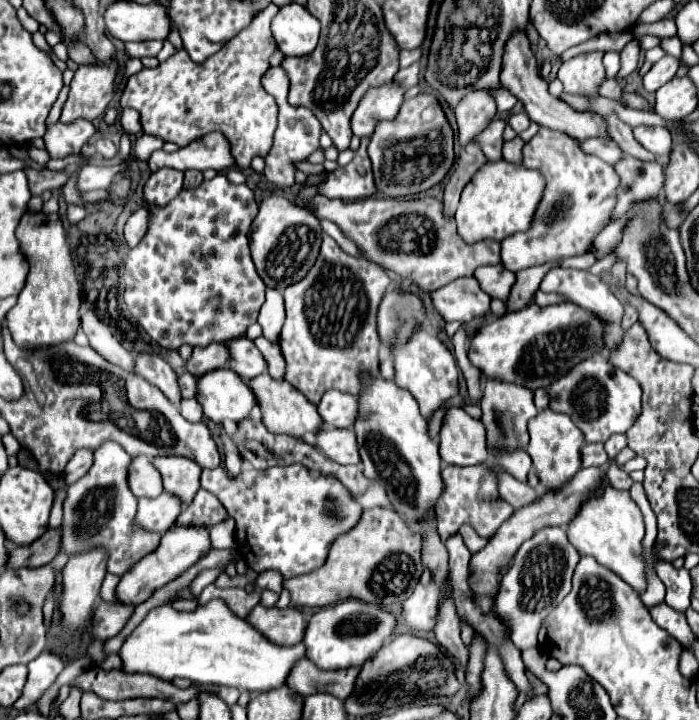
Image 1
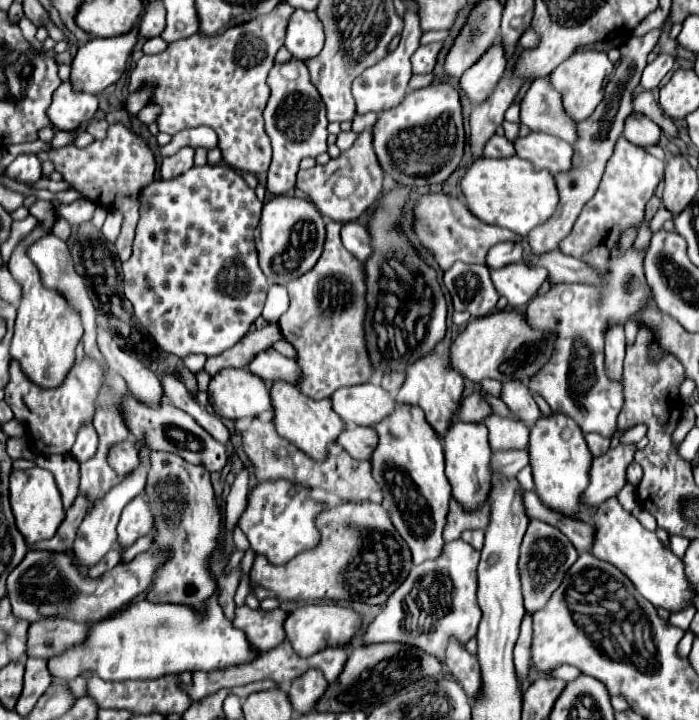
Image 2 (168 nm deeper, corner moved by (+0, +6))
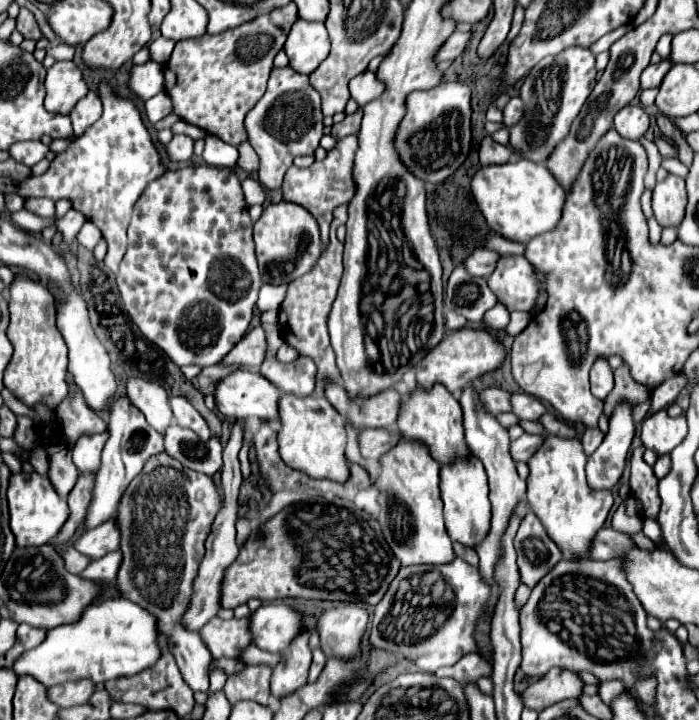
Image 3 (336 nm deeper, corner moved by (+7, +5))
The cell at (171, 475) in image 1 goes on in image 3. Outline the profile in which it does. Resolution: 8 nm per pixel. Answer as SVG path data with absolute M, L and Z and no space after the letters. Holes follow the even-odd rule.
M162 452L152 456L142 468L142 474L130 482L118 504L118 514L112 518L118 522L122 534L122 566L116 576L116 590L122 598L156 614L158 630L170 636L170 652L194 692L208 692L212 654L206 650L206 644L202 644L200 634L184 630L178 620L188 606L192 580L198 574L204 542L218 514L218 504L222 508L222 496L210 476L188 470Z

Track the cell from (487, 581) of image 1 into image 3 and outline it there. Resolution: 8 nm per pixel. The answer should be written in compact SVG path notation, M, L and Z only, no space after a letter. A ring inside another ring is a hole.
M614 406L614 414L608 420L608 432L604 442L588 456L586 476L588 484L598 490L610 490L618 484L624 468L628 448L634 438L634 420L632 420L632 406Z

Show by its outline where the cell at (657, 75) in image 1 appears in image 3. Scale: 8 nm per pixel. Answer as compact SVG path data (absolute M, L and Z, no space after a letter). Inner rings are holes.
M660 60L658 64L650 64L642 72L642 88L658 88L662 78L668 74L670 68L672 68L670 60Z

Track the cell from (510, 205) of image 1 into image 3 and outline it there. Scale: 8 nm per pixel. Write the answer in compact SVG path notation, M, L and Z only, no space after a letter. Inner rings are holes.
M514 158L500 166L486 166L472 178L474 200L482 210L488 226L502 238L528 244L534 236L558 226L564 210L564 188L544 164Z

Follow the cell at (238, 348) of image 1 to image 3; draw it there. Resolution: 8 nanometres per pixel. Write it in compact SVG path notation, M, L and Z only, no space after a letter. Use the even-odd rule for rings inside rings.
M262 324L268 338L268 354L260 366L260 374L274 382L282 394L312 396L316 388L316 364L306 356L298 356L290 364L276 360L276 350L282 346L282 334L278 324Z

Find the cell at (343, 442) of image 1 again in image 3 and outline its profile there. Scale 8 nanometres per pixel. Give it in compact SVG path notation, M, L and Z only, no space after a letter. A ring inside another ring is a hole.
M366 428L360 430L358 434L360 452L368 460L380 460L390 450L390 446L398 444L398 440L400 440L398 430L386 430L386 428Z

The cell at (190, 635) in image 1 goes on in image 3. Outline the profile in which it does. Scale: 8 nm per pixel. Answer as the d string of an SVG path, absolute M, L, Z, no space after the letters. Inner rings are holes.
M106 598L90 604L76 624L48 630L42 646L28 650L14 662L14 672L18 676L32 676L48 688L88 676L98 684L120 676L134 676L154 666L158 658L154 616L126 598Z

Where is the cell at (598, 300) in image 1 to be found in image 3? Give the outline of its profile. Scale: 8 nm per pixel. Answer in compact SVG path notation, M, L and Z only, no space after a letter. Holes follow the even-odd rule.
M604 358L596 360L596 364L592 366L590 384L592 384L592 394L600 400L604 400L606 394L610 394L610 390L614 388L614 374Z

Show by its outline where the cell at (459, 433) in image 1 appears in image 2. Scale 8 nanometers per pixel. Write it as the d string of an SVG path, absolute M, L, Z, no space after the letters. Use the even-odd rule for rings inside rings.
M455 421L449 427L449 433L445 433L443 437L443 451L445 451L445 463L447 463L447 479L453 487L453 497L467 511L481 507L485 501L485 493L489 491L491 449L487 447L487 427Z

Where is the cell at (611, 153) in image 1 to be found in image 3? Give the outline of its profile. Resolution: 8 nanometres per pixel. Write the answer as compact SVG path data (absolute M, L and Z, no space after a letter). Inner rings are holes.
M518 96L510 98L510 102L506 104L506 108L502 112L504 112L504 124L510 128L514 122L518 122L522 118L522 100Z

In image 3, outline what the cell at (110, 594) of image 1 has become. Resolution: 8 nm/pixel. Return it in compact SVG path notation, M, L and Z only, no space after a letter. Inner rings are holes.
M66 546L62 550L62 560L64 560L64 566L66 570L70 570L70 574L80 574L88 564L90 564L90 558L82 556L78 550L74 550L72 546Z

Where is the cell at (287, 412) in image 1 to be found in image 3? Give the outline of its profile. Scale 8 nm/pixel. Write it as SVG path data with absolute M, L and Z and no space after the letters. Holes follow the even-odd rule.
M282 394L280 398L280 422L282 428L278 432L280 456L282 460L310 478L328 478L334 482L346 482L350 476L348 462L344 456L346 448L346 420L336 412L336 408L324 398L316 396L294 396Z

